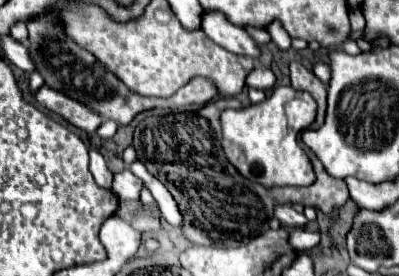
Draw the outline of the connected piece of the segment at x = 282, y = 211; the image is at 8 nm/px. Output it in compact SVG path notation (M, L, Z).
M276 206L274 208L274 216L282 222L282 226L286 228L304 228L308 224L306 216L296 212L292 206Z

